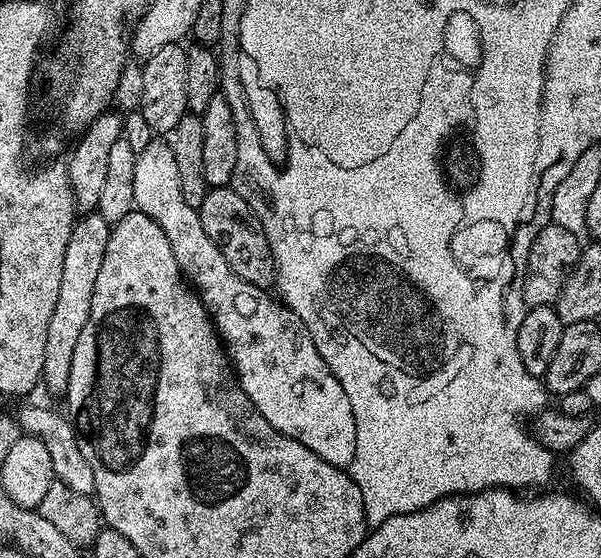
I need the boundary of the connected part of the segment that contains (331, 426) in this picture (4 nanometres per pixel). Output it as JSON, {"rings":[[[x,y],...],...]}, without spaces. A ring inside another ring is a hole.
{"rings":[[[152,138],[151,144],[136,154],[135,168],[133,169],[133,201],[135,202],[135,210],[145,213],[145,217],[153,217],[153,221],[157,221],[157,225],[161,225],[161,230],[165,232],[169,246],[173,249],[173,257],[177,257],[180,275],[190,284],[195,294],[199,296],[199,300],[203,302],[203,306],[207,308],[211,322],[214,323],[220,340],[225,344],[229,362],[238,378],[241,389],[247,394],[249,401],[253,401],[253,405],[261,413],[261,417],[265,417],[265,421],[269,421],[269,425],[273,425],[273,429],[285,433],[285,437],[293,437],[293,441],[301,441],[301,445],[305,445],[305,449],[313,449],[313,453],[317,453],[317,457],[321,457],[321,461],[329,461],[329,465],[334,467],[350,468],[353,453],[357,449],[357,425],[353,421],[353,405],[349,405],[349,397],[345,397],[345,389],[341,389],[337,377],[333,377],[329,365],[325,365],[325,361],[317,353],[317,349],[313,345],[313,337],[301,321],[301,317],[297,317],[297,313],[293,313],[278,298],[272,297],[270,299],[264,288],[249,285],[249,281],[237,277],[237,273],[233,273],[233,269],[229,269],[229,261],[225,261],[225,257],[221,257],[221,249],[217,249],[217,245],[213,245],[213,241],[209,241],[209,233],[205,233],[205,229],[201,229],[201,217],[198,210],[188,205],[185,197],[181,197],[181,177],[177,174],[177,161],[173,157],[173,149],[169,149],[169,145],[162,138]]]}

